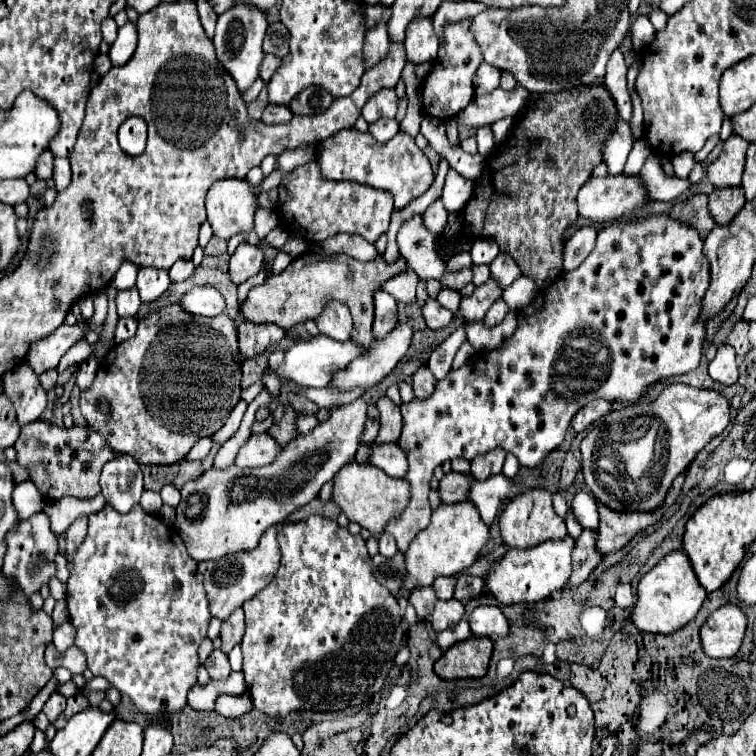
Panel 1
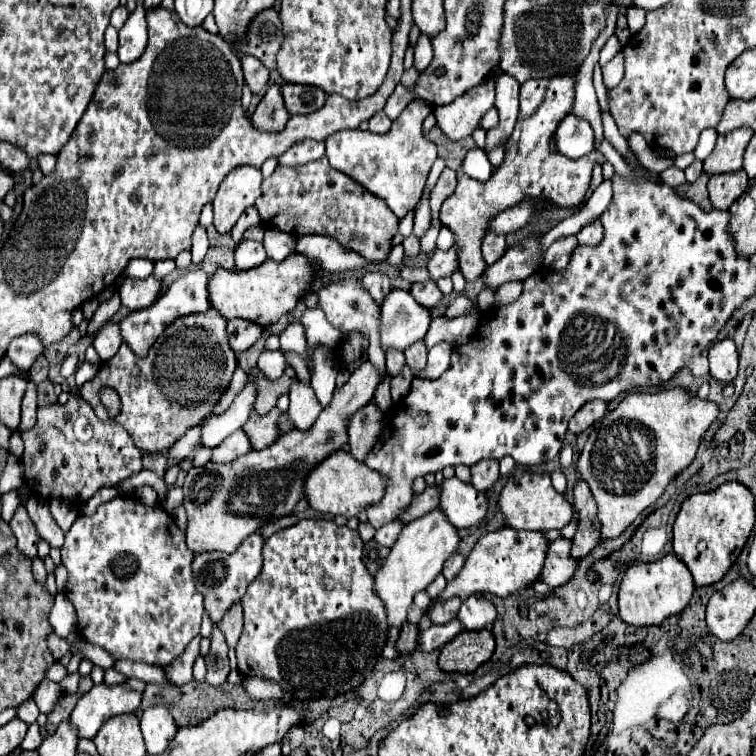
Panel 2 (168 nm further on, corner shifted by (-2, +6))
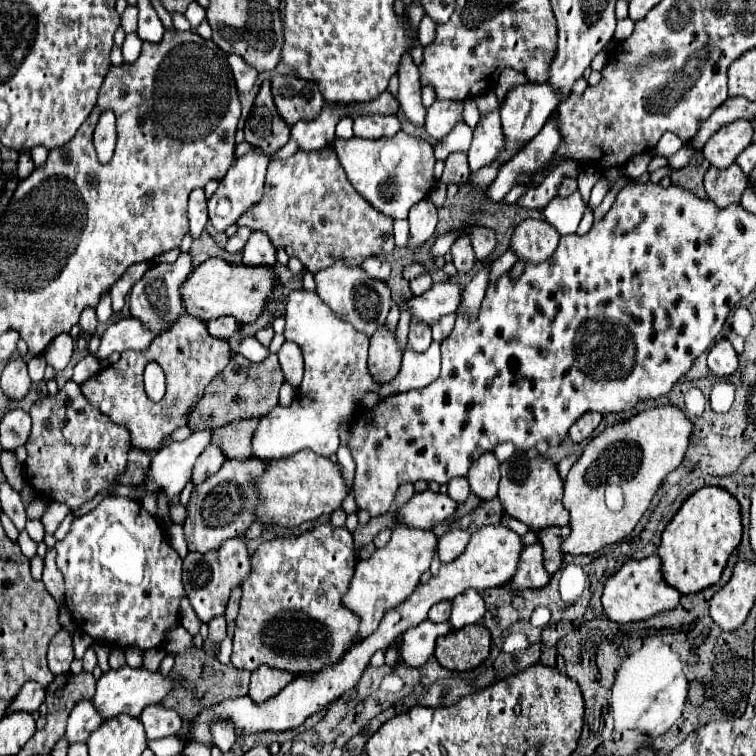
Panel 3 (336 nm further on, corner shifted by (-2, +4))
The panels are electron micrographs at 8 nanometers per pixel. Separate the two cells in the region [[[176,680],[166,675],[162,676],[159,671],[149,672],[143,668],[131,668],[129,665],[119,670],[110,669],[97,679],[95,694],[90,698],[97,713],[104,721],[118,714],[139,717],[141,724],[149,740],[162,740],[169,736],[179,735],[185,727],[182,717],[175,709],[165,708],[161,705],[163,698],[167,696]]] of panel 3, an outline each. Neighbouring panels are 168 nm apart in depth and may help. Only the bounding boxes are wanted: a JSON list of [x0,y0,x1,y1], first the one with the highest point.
[[90,665,175,721],[138,703,185,740]]

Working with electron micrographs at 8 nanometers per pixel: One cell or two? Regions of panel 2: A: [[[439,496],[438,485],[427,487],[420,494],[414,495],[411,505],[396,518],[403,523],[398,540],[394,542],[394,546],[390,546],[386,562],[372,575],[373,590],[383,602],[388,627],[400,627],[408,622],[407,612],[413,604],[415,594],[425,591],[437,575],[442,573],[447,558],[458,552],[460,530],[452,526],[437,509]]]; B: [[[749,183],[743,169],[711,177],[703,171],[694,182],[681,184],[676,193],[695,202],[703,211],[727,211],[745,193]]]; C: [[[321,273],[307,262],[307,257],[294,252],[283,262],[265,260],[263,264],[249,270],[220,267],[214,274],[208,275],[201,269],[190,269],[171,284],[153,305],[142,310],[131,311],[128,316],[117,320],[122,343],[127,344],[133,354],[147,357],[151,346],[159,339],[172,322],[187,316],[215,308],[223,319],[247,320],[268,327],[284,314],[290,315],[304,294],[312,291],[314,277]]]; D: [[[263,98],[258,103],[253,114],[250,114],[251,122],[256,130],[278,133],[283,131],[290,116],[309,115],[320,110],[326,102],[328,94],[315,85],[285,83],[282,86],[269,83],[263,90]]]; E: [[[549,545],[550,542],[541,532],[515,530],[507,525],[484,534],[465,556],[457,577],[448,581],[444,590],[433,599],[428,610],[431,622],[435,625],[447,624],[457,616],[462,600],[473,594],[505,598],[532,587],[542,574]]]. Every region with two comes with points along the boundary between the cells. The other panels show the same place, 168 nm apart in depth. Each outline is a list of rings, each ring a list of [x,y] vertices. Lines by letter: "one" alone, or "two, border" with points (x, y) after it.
A: two, border (436, 509), (431, 509), (403, 525)
B: two, border (710, 177), (706, 183), (706, 190), (713, 208)
C: two, border (210, 275), (206, 284), (206, 292), (209, 296), (211, 308)
D: two, border (281, 86), (280, 91), (284, 107), (290, 115)
E: two, border (461, 600), (454, 596), (432, 603)

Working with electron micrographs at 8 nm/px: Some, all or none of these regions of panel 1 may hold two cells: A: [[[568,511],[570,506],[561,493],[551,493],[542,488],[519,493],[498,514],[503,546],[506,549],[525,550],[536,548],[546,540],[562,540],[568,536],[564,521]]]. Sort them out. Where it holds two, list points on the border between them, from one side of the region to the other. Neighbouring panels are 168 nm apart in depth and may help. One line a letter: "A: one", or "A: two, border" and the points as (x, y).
A: two, border (552, 493), (552, 507), (563, 519)

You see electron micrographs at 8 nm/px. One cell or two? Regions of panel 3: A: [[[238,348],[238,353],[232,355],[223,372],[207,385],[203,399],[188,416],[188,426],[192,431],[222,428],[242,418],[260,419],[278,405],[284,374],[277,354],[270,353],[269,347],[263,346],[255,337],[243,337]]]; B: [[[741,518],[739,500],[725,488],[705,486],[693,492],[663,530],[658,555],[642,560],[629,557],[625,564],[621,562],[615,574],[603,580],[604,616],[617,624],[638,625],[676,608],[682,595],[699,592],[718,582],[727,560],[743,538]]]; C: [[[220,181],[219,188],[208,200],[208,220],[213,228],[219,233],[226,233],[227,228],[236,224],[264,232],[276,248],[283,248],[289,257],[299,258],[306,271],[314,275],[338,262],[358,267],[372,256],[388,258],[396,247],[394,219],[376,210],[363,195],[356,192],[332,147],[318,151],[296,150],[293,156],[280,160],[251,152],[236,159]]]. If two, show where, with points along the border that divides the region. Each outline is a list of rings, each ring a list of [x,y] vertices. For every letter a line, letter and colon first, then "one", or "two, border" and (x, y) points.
A: two, border (238, 353), (255, 363), (261, 362), (270, 353)
B: two, border (658, 554), (664, 578), (682, 594)
C: two, border (271, 158), (266, 167), (264, 188), (260, 198), (236, 223)

